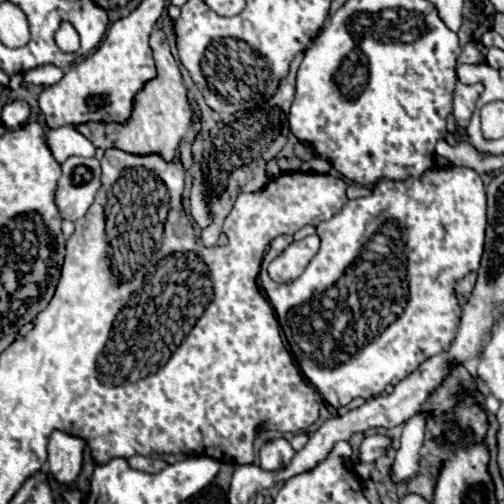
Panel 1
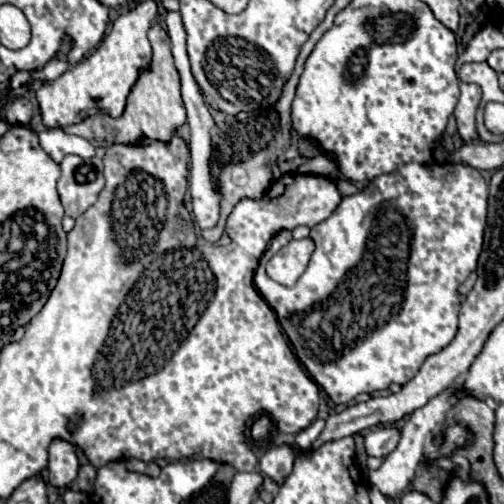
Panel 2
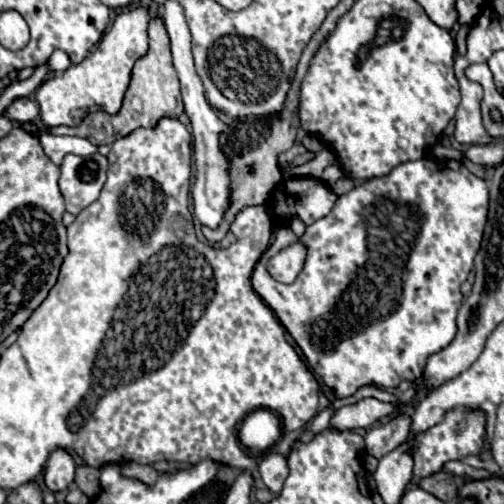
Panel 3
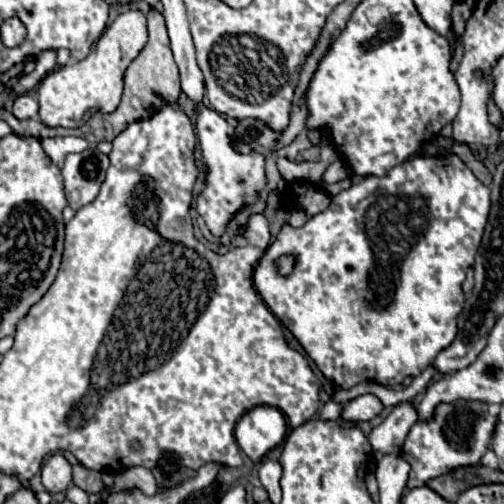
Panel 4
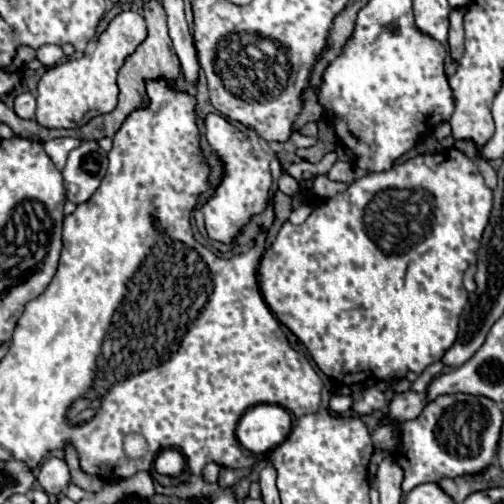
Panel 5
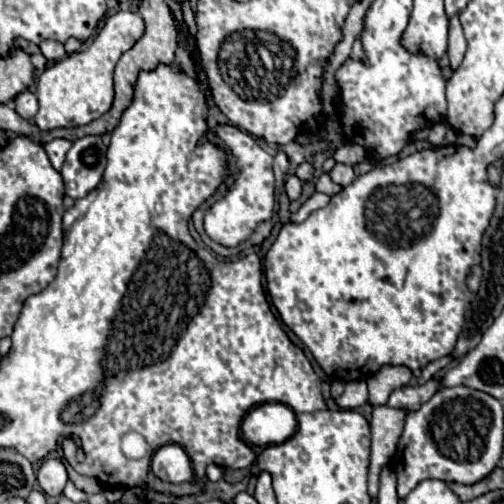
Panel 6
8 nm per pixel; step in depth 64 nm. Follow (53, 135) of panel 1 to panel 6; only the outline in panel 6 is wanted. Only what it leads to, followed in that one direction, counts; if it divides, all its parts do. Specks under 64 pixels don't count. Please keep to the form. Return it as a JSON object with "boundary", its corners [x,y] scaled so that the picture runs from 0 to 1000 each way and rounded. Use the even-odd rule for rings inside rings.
{"boundary":[[[103,278],[103,282],[87,286],[87,298],[91,298],[91,306],[95,306],[95,313],[111,337],[123,333],[131,302],[139,290],[143,290],[143,282],[135,282],[135,278]]]}

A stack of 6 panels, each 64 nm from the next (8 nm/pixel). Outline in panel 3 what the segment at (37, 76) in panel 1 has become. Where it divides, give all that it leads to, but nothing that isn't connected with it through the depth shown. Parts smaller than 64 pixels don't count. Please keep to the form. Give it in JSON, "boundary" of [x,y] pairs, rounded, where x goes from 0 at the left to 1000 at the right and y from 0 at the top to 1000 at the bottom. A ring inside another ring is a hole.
{"boundary":[[[107,99],[107,107],[99,111],[99,139],[103,143],[127,143],[139,131],[139,115],[127,99]]]}

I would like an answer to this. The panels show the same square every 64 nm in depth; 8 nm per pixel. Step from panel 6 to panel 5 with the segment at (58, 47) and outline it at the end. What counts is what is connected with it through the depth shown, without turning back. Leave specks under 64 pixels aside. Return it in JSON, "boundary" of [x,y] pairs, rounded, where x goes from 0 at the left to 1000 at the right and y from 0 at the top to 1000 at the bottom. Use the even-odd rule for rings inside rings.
{"boundary":[[[87,87],[87,91],[79,91],[79,95],[75,95],[71,115],[75,115],[87,131],[107,131],[107,127],[123,123],[127,103],[123,103],[123,95],[119,95],[119,91],[111,91],[111,87]]]}

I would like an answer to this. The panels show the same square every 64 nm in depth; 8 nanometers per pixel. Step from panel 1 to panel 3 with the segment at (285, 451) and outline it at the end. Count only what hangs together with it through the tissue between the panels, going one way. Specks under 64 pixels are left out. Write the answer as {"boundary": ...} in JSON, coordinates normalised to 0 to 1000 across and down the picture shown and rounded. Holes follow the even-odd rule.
{"boundary":[[[532,897],[520,913],[516,913],[516,944],[524,952],[524,960],[536,968],[536,976],[544,976],[548,984],[560,972],[560,960],[571,944],[571,921],[567,921],[567,905],[556,905],[552,897]]]}

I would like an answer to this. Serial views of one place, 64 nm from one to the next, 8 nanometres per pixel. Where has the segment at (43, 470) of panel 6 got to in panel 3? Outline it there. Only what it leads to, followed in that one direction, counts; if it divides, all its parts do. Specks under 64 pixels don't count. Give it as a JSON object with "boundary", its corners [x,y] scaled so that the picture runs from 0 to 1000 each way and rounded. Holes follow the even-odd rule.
{"boundary":[[[107,893],[87,929],[87,960],[103,976],[131,972],[147,956],[147,929],[147,913],[131,893]]]}

